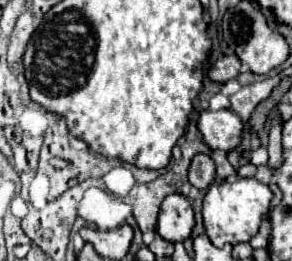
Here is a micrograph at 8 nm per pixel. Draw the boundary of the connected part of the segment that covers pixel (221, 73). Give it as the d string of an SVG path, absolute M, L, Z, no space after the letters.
M225 55L221 59L217 59L211 69L209 69L209 77L215 83L227 83L231 79L235 79L241 71L241 61L235 55Z

